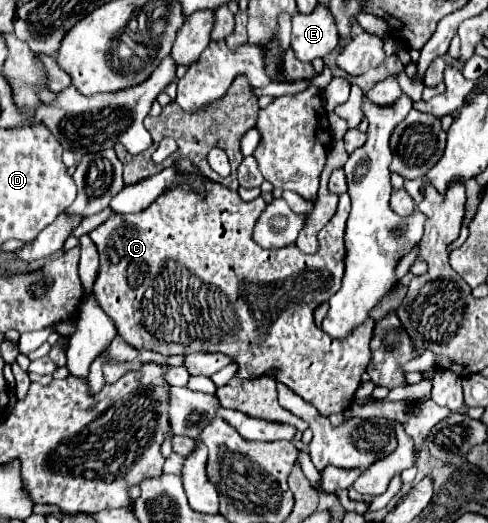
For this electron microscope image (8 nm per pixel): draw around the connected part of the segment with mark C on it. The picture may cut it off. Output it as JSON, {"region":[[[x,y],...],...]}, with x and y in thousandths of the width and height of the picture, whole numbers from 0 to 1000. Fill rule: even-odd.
{"region":[[[428,352],[428,367],[424,375],[408,375],[400,367],[391,367],[387,359],[355,359],[342,363],[338,371],[330,371],[305,398],[297,398],[285,409],[236,409],[232,417],[223,417],[219,424],[211,424],[207,432],[199,432],[182,451],[195,463],[199,478],[203,478],[203,524],[199,535],[191,543],[191,566],[203,577],[203,585],[215,593],[215,600],[232,612],[240,639],[277,669],[314,669],[314,673],[457,673],[477,681],[477,688],[490,696],[490,719],[494,723],[514,723],[514,719],[535,719],[535,715],[559,715],[568,719],[572,730],[588,734],[605,753],[613,753],[625,769],[641,772],[662,795],[678,795],[691,788],[707,788],[723,761],[732,742],[740,738],[740,719],[752,707],[752,696],[760,688],[760,669],[756,669],[756,654],[764,642],[768,614],[758,608],[732,627],[732,635],[723,635],[715,646],[707,650],[682,650],[674,646],[674,639],[666,639],[662,631],[654,631],[641,616],[641,593],[662,581],[674,577],[674,570],[699,551],[699,532],[707,520],[707,424],[715,417],[715,371],[699,371],[695,375],[695,394],[686,413],[678,417],[678,424],[666,428],[666,436],[654,444],[658,459],[654,459],[654,478],[645,486],[621,486],[609,470],[584,470],[576,478],[539,478],[535,470],[527,470],[527,463],[518,463],[518,432],[527,424],[527,417],[535,413],[535,402],[543,402],[543,382],[531,375],[514,386],[498,386],[494,375],[486,371],[486,363],[473,363],[465,356],[453,352]]]}

